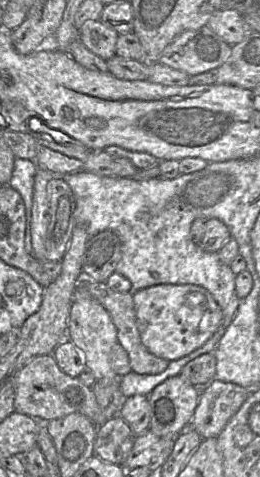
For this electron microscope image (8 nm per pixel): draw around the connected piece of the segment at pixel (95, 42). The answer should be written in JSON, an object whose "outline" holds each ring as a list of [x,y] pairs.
{"outline":[[[101,20],[86,21],[79,29],[78,39],[94,54],[104,60],[116,55],[119,33],[107,27]]]}

